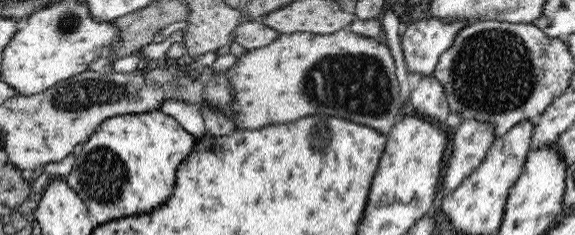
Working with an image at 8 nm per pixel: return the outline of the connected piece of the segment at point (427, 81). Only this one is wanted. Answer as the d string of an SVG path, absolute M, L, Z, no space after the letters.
M433 74L422 78L419 86L410 93L410 102L418 116L437 124L445 122L450 114L443 86Z

